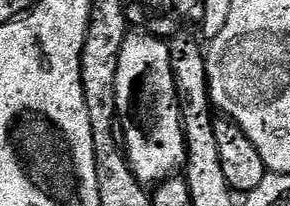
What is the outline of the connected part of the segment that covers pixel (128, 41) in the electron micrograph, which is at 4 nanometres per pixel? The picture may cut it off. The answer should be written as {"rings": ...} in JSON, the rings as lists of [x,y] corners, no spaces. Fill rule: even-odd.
{"rings":[[[132,31],[126,36],[124,47],[120,47],[120,68],[116,71],[116,107],[126,156],[130,158],[136,179],[147,187],[154,187],[159,181],[175,176],[186,164],[186,132],[182,126],[182,107],[178,104],[172,75],[170,47],[163,38],[145,31]]]}

